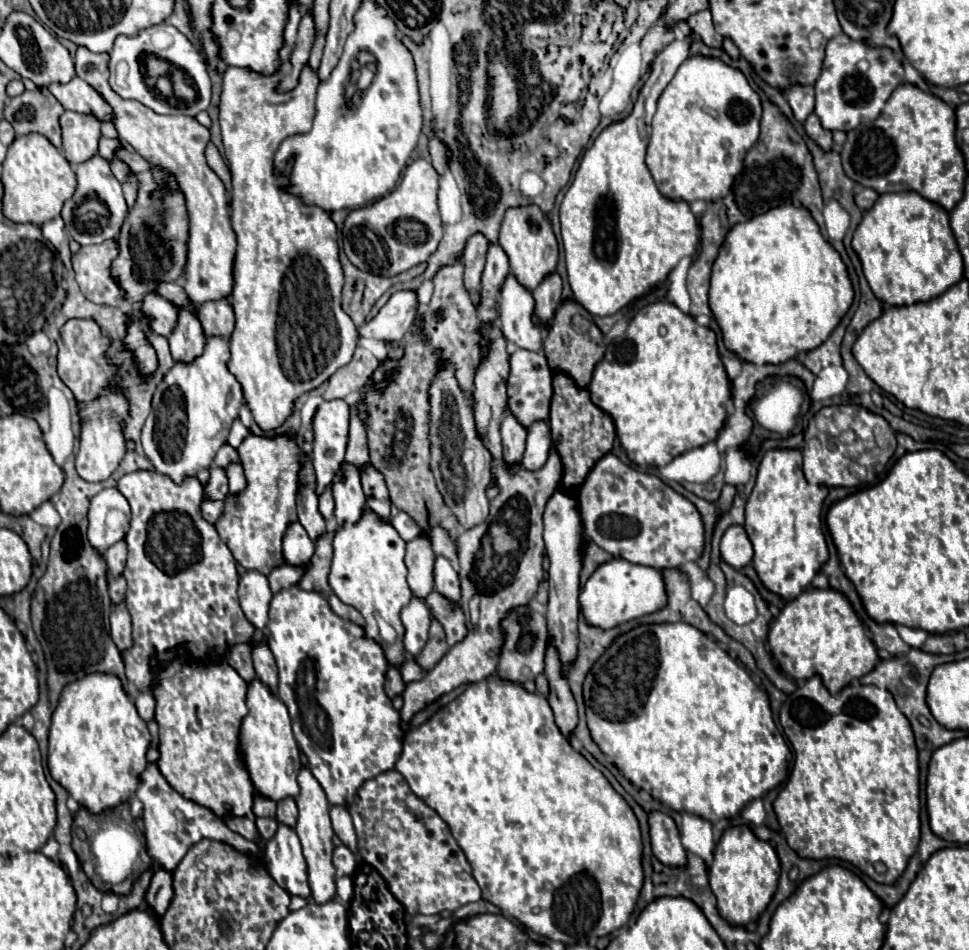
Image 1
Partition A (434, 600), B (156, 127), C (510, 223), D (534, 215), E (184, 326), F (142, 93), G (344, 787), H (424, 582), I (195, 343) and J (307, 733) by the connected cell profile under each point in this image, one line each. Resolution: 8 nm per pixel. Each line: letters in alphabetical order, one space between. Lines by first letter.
A
B
C D
E I
F
G J
H

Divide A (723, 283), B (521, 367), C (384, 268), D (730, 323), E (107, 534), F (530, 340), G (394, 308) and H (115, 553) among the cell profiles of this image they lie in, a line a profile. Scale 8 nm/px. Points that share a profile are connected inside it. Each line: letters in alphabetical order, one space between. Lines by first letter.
A D
B
C
E
F
G
H

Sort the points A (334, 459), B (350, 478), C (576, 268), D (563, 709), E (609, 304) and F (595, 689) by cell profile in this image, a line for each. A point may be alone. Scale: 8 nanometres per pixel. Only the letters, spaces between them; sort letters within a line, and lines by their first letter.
A
B
C E
D
F

